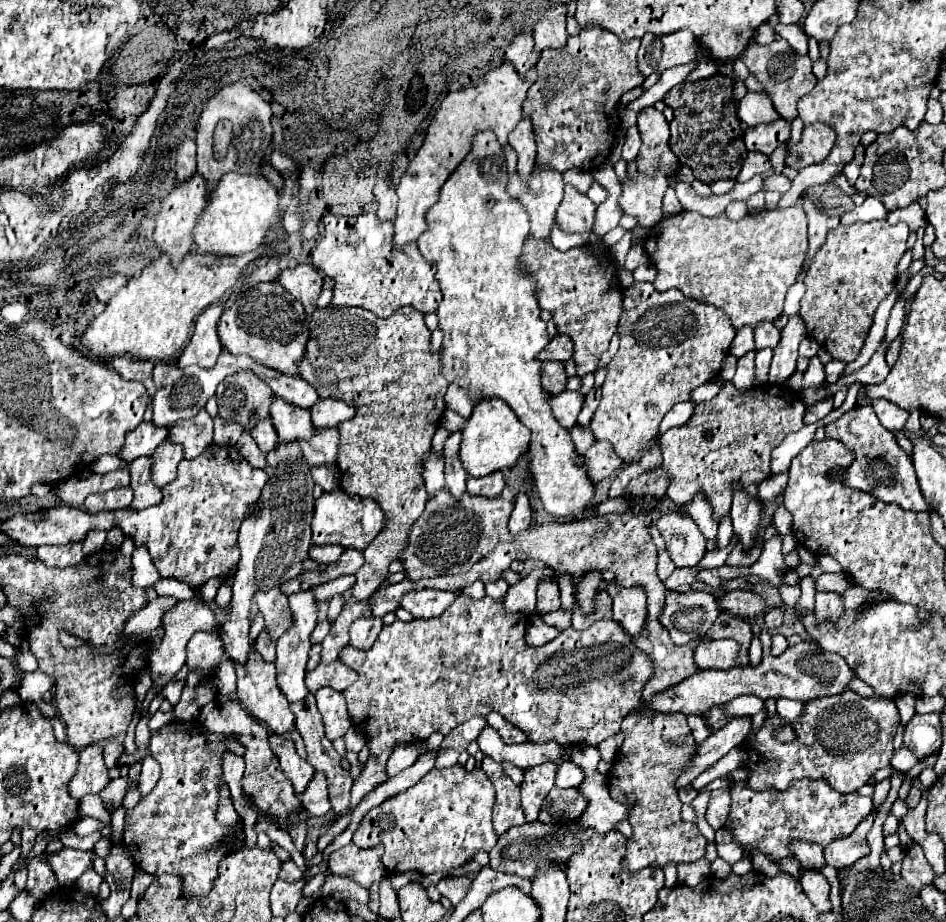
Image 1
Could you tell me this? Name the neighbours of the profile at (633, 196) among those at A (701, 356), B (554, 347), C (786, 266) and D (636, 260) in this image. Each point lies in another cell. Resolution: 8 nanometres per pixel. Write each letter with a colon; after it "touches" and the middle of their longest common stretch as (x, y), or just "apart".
A: apart
B: apart
C: touches (655, 224)
D: apart

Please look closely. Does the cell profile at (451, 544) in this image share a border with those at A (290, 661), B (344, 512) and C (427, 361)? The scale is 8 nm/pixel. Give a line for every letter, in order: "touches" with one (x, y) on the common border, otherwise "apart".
A: apart
B: apart
C: touches (411, 526)

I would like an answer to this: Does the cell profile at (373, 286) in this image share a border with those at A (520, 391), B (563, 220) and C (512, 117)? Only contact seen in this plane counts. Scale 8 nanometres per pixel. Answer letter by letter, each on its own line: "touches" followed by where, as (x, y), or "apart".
A: touches (434, 275)
B: apart
C: touches (393, 238)

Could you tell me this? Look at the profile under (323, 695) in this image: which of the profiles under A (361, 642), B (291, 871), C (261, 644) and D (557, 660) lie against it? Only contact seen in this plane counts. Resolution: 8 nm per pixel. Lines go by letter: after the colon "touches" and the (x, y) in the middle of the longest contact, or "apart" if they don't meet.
A: apart
B: apart
C: apart
D: touches (346, 709)

